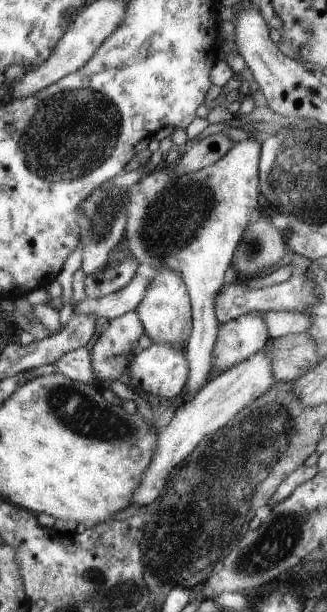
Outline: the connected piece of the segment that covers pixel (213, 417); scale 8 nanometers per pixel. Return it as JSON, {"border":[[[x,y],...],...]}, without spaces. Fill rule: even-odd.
{"border":[[[266,344],[252,356],[228,369],[220,371],[208,381],[189,401],[176,408],[170,422],[158,431],[157,449],[153,460],[149,462],[142,475],[137,489],[133,490],[131,504],[149,505],[164,488],[170,471],[184,460],[192,449],[204,438],[205,434],[224,426],[241,408],[258,398],[266,389],[274,384],[271,371],[271,360]]]}

